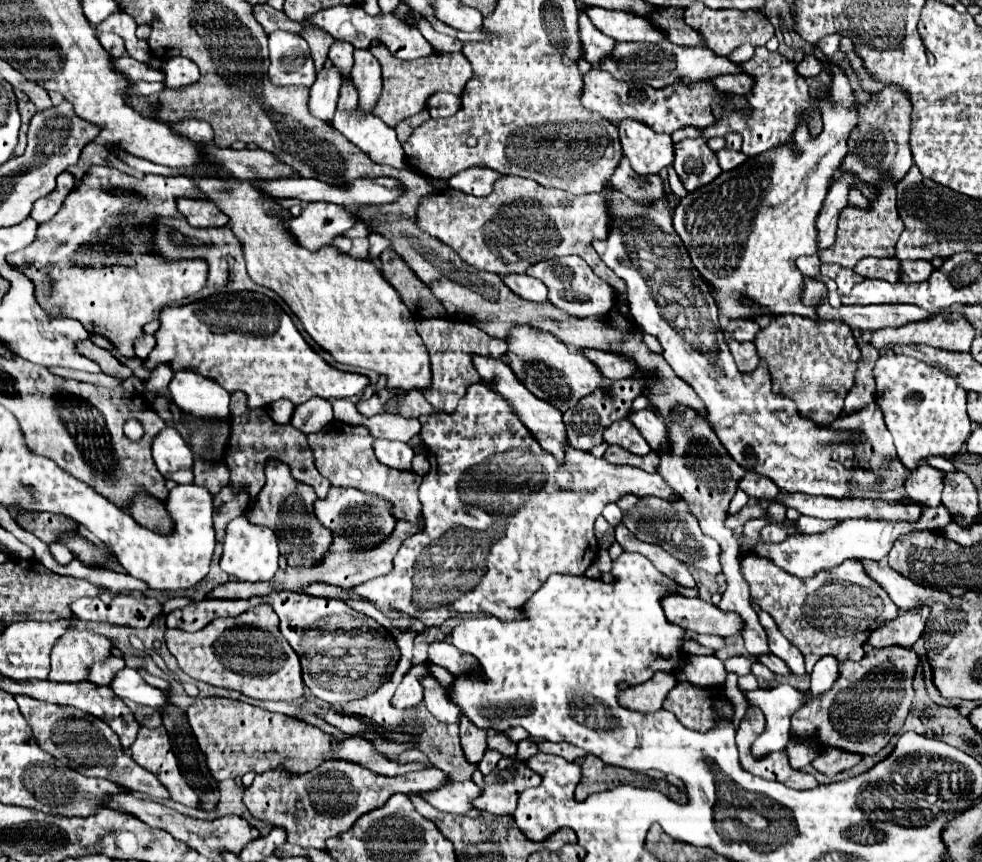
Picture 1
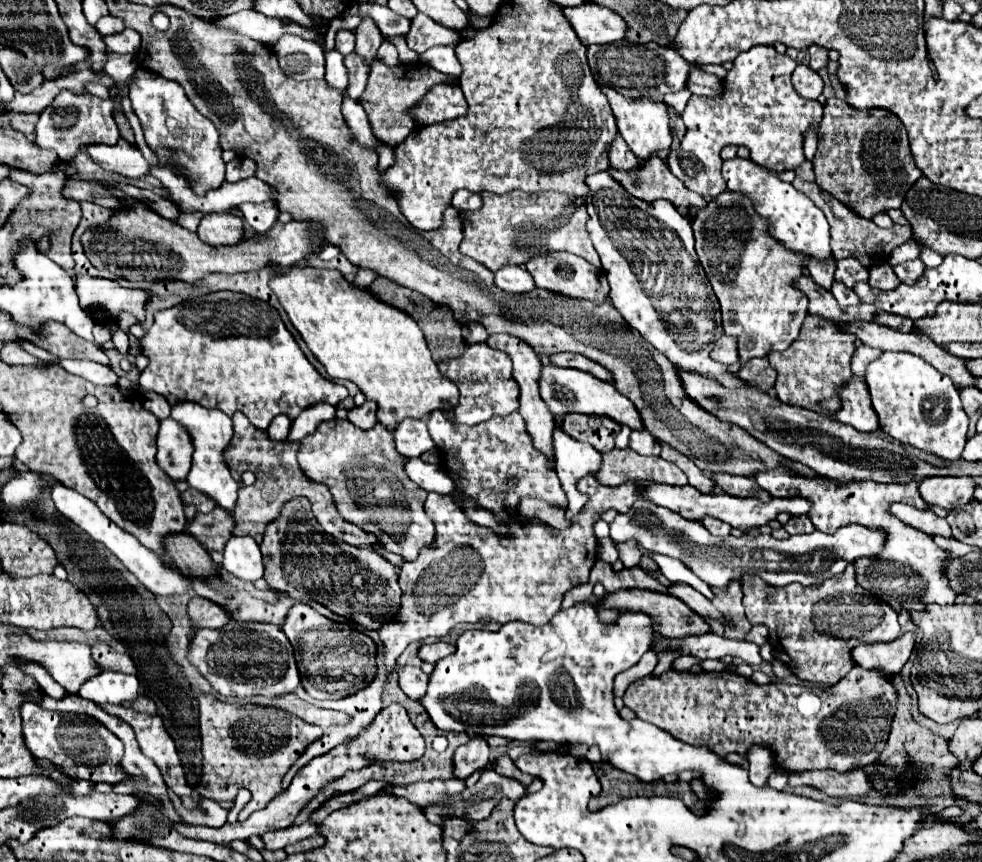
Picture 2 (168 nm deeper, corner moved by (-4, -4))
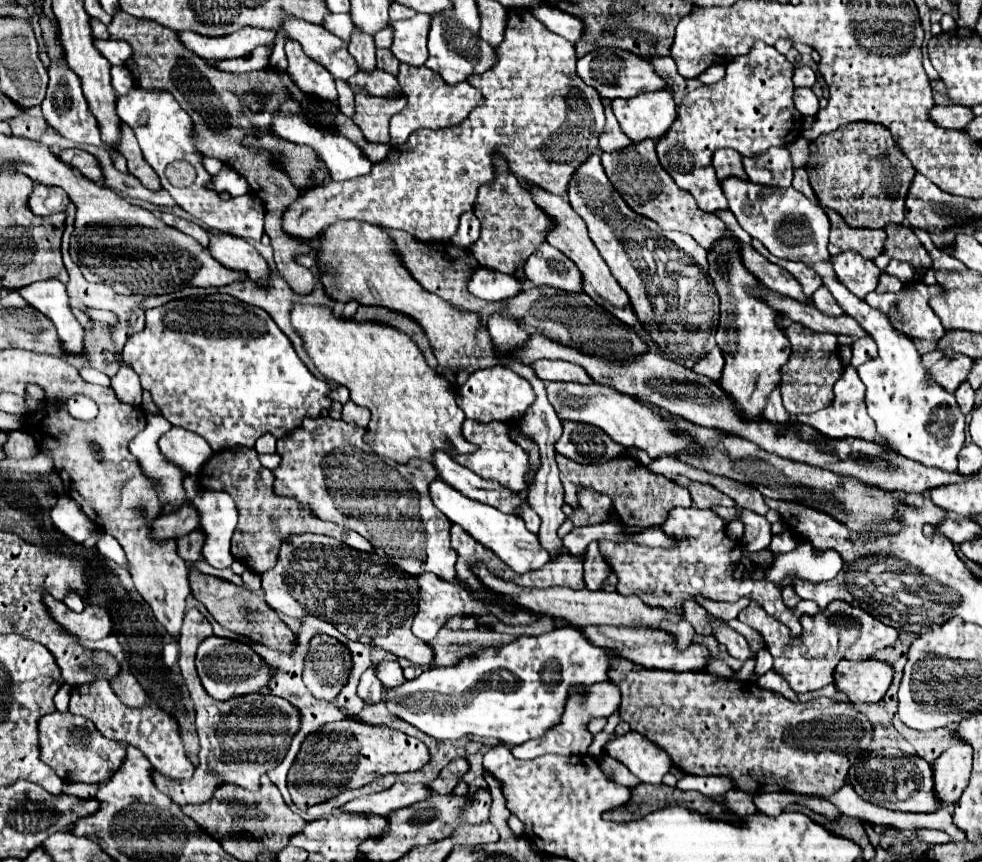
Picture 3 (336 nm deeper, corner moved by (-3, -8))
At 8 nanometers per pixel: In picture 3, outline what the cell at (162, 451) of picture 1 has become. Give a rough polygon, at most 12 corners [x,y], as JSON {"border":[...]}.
{"border":[[170,428],[160,452],[184,472],[198,474],[212,456],[202,436]]}

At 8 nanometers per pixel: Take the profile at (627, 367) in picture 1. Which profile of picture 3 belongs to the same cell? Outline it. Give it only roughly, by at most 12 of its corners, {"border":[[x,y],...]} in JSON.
{"border":[[536,360],[540,380],[592,384],[584,368],[564,360]]}

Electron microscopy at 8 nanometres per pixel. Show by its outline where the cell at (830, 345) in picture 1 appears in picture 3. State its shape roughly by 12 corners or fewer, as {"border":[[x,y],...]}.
{"border":[[794,322],[780,394],[792,416],[830,406],[836,336]]}

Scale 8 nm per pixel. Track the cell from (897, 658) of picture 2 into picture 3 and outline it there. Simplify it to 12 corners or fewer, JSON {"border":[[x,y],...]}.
{"border":[[840,660],[834,684],[852,704],[880,702],[892,668]]}

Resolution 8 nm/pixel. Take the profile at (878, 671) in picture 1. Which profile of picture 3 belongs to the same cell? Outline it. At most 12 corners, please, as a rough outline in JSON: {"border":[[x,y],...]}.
{"border":[[612,660],[620,720],[694,776],[828,798],[852,702]]}

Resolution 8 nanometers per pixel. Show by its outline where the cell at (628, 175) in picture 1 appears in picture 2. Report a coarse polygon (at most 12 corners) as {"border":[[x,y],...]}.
{"border":[[621,136],[609,150],[611,168],[617,172],[635,172],[641,160],[629,152]]}

